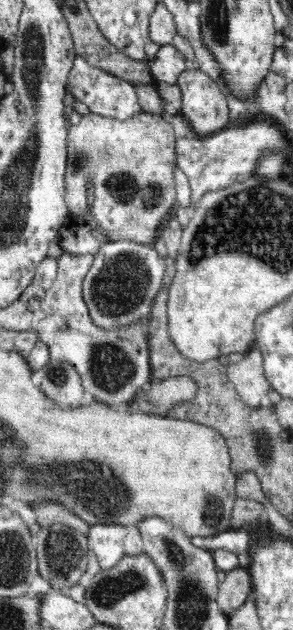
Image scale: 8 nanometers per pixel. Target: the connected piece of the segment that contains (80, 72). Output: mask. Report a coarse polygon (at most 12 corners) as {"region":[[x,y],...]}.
{"region":[[77,54],[69,99],[89,112],[127,120],[142,112],[131,83]]}

